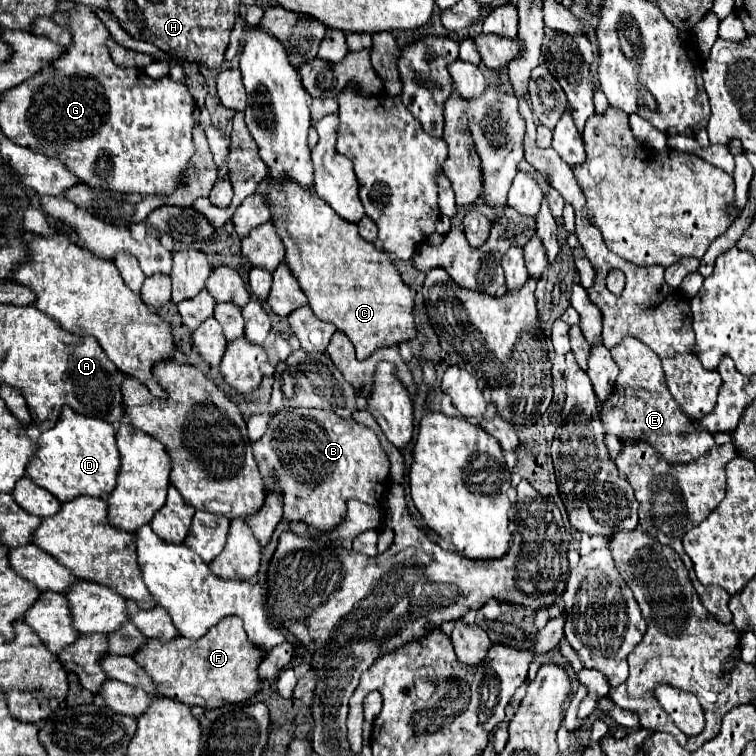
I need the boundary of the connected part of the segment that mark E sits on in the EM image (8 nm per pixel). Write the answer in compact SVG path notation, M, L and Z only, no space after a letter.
M624 338L610 352L614 362L620 366L620 374L618 382L614 384L614 394L610 394L606 406L600 406L600 420L606 432L618 436L620 442L648 442L670 464L694 462L694 454L700 456L714 448L714 436L708 430L690 424L692 420L674 402L664 382L666 378L660 358L646 344L638 342L636 338Z

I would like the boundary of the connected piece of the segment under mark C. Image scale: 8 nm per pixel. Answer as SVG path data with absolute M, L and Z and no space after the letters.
M268 178L262 182L266 186L266 204L272 214L270 222L276 226L276 234L284 244L284 262L288 264L290 272L302 286L302 290L308 294L308 304L318 314L320 320L334 324L340 332L344 332L350 342L356 348L356 358L364 360L370 356L376 348L398 344L400 340L414 338L414 318L412 318L412 306L414 298L408 290L408 286L402 282L396 266L392 264L390 256L386 252L380 252L374 248L374 244L366 242L358 234L358 226L352 222L342 220L322 198L318 198L314 192L306 190L304 186L298 186L294 180L282 178Z

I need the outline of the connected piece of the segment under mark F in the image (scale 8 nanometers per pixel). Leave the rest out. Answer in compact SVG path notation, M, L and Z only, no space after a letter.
M238 616L222 618L200 640L176 636L162 642L156 638L148 638L146 644L134 654L134 660L152 678L158 696L168 696L188 706L196 704L208 708L244 702L254 696L260 688L256 668L262 658L264 652L246 638L242 620Z

